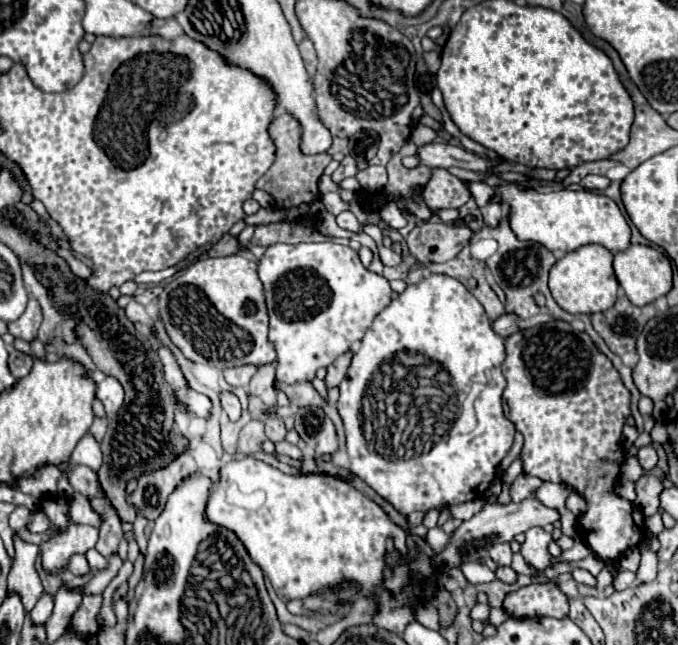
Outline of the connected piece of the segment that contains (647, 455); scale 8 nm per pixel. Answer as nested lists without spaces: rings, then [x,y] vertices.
[[[640,447],[638,453],[636,453],[636,459],[638,459],[638,463],[642,465],[644,471],[656,467],[656,463],[658,463],[658,455],[656,455],[656,451],[652,447]]]

